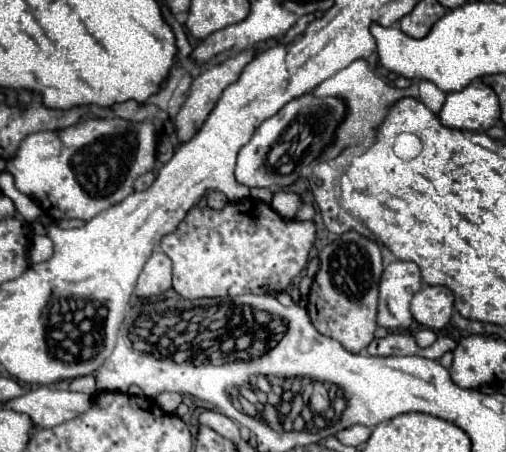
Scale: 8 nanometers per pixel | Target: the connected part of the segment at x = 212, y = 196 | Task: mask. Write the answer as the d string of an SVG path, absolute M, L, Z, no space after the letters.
M208 191L206 201L208 201L208 207L212 207L212 209L222 209L228 203L224 193L220 193L220 191Z

